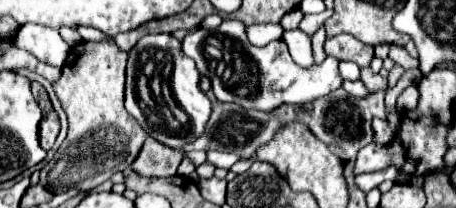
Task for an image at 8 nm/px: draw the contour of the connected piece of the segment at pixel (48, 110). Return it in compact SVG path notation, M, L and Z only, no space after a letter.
M33 82L31 84L33 88L33 96L37 98L41 110L43 110L43 120L41 120L41 126L39 126L39 142L45 150L49 150L59 134L59 116L49 100L49 94L45 92L45 88L39 84L39 82Z

